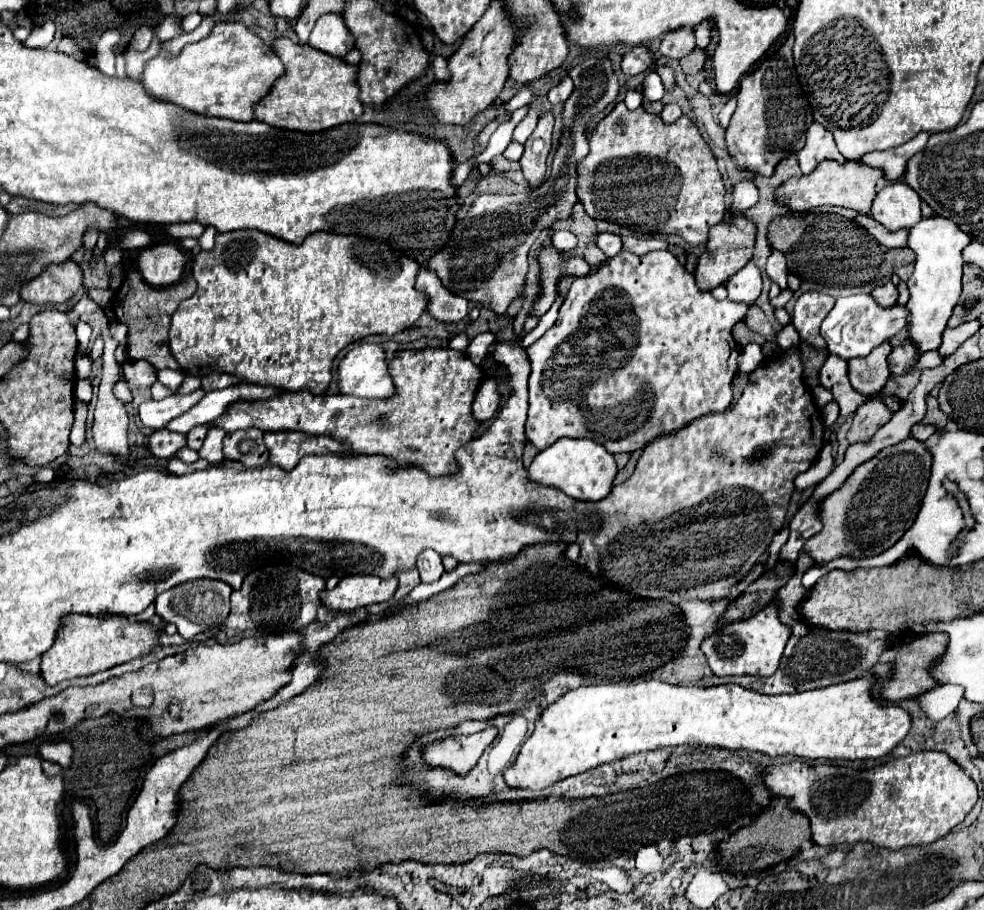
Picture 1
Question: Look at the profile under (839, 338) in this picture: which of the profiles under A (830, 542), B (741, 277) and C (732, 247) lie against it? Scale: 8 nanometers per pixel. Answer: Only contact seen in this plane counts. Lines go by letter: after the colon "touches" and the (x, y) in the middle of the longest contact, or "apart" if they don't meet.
A: apart
B: apart
C: apart

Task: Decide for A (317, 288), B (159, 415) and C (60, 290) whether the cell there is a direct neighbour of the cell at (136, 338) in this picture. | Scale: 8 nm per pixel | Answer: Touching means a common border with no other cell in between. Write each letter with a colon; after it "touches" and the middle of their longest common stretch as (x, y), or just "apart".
A: touches (170, 324)
B: apart
C: apart

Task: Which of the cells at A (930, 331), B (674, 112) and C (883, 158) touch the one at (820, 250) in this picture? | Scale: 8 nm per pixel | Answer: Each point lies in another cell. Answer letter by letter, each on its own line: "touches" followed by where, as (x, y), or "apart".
A: touches (912, 251)
B: apart
C: apart

